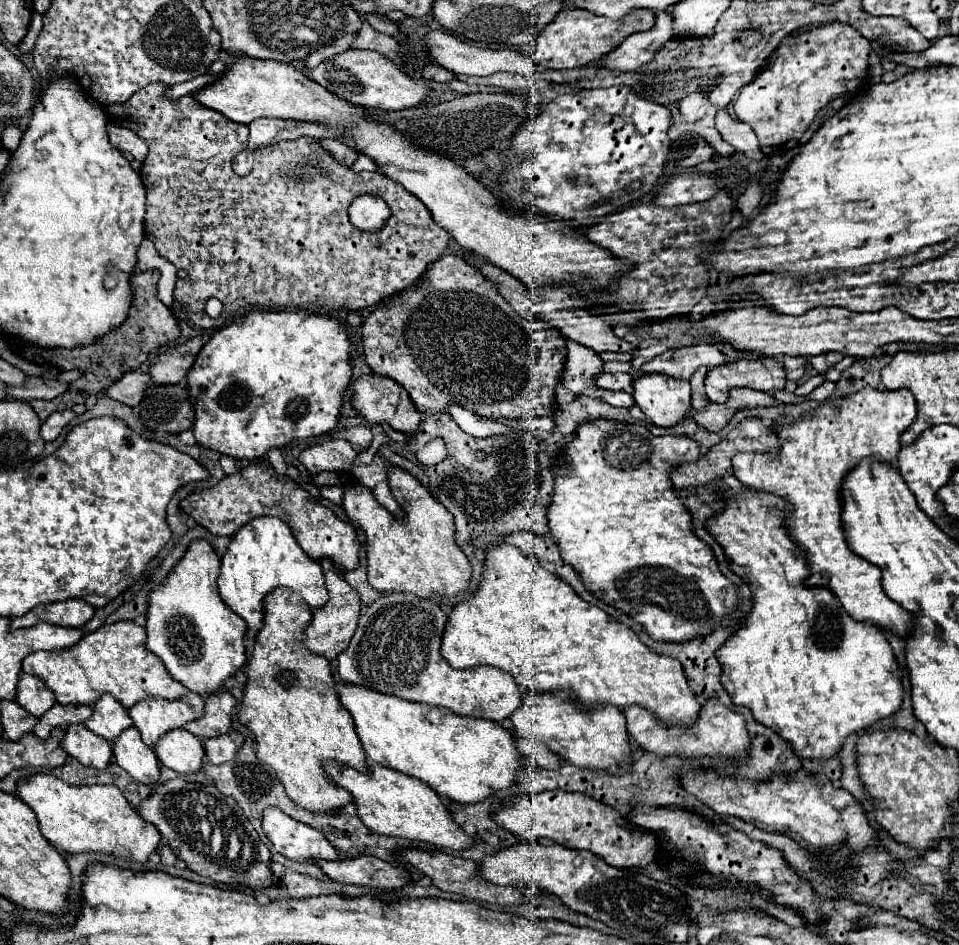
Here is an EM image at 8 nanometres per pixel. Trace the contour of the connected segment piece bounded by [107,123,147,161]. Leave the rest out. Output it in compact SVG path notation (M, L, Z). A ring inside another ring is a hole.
M107 123L107 133L111 139L111 145L119 151L127 151L133 155L133 159L143 161L147 157L147 143L133 131L119 127L115 123Z

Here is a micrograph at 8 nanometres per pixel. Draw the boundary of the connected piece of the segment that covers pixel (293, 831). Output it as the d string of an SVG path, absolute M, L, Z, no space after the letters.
M269 807L263 813L263 831L275 851L291 861L315 863L317 859L339 859L339 851L325 839L323 833L291 819L281 809Z

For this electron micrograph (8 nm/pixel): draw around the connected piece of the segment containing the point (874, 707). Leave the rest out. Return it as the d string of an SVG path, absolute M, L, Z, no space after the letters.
M729 489L725 495L725 501L727 501L727 507L717 513L709 523L709 531L713 533L713 537L719 541L719 545L723 547L725 551L725 557L729 559L731 563L731 569L735 575L743 577L749 587L751 587L751 593L753 593L753 611L751 615L743 621L743 627L725 643L721 645L721 649L717 649L717 659L719 663L723 665L723 673L721 673L721 683L725 687L725 691L731 695L731 701L735 705L743 705L747 707L755 721L759 721L761 725L765 727L771 727L775 729L789 745L791 749L795 749L795 755L799 759L811 759L811 761L827 761L835 755L839 755L839 749L843 745L843 741L857 733L859 729L865 729L873 723L877 723L879 719L887 719L891 715L895 715L899 709L901 709L901 701L903 701L903 683L901 683L901 677L897 673L901 673L897 661L895 661L895 655L893 655L893 649L887 641L887 637L883 633L879 633L879 629L873 625L873 623L859 623L855 619L851 619L847 615L847 611L843 609L841 601L835 597L835 593L827 591L827 589L821 589L821 587L805 587L803 585L803 579L809 575L809 569L805 565L805 553L789 539L789 533L785 529L785 523L783 523L783 511L787 509L787 503L775 495L769 495L769 493L761 493L761 491L753 491L753 489Z

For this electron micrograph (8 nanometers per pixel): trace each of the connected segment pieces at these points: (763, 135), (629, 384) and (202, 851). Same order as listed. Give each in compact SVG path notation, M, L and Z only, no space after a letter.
M841 21L815 27L797 37L789 35L777 47L769 67L737 95L733 105L737 119L751 125L767 157L785 155L801 143L805 129L829 101L841 93L857 95L867 87L869 51L871 41Z
M601 373L601 377L597 377L597 387L601 389L611 389L611 391L633 391L633 377L629 373L617 373L617 375L609 375L609 373Z
M183 777L159 783L155 793L141 803L139 815L157 827L173 853L179 855L197 875L229 887L243 885L265 889L273 885L269 847L259 839L255 827L241 813L237 801L219 793L215 785L191 783Z

